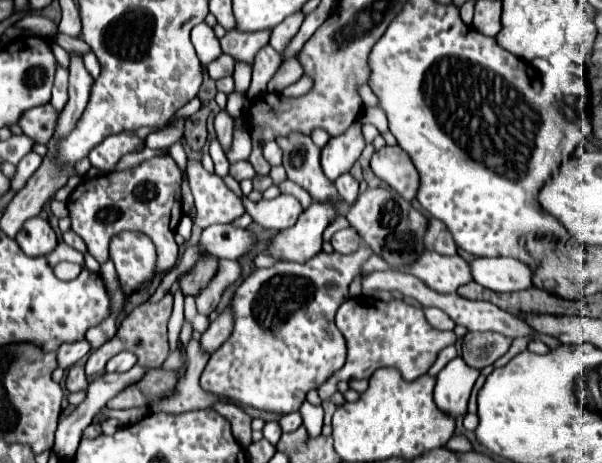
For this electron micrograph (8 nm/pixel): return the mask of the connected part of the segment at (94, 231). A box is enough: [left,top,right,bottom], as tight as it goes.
[68,156,182,274]

